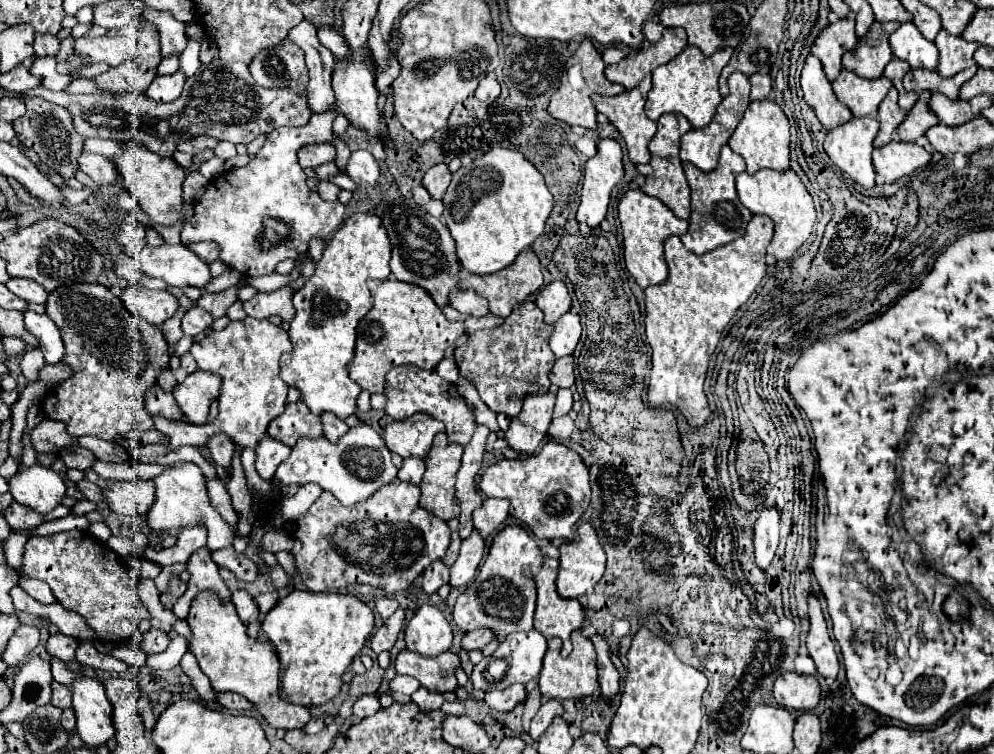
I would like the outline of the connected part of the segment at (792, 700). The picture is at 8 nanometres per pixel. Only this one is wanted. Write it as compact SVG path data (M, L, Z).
M782 673L774 683L774 699L786 709L812 711L820 703L818 679L798 673Z

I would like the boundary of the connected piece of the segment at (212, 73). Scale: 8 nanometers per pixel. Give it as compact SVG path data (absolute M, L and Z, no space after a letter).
M222 61L202 65L196 75L186 79L182 95L170 103L156 103L144 95L128 95L126 99L116 99L96 95L72 95L66 91L50 91L46 87L34 87L26 95L42 95L50 103L64 105L72 113L74 127L82 137L132 139L162 157L172 157L180 143L196 135L210 135L220 141L230 141L234 145L248 145L258 135L270 133L276 127L300 127L312 115L306 99L294 95L294 91L290 91L288 87L258 87L244 63Z

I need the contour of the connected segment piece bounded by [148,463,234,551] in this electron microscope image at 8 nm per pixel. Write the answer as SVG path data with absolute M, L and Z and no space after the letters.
M176 463L170 471L154 477L154 483L158 485L158 501L154 501L154 507L150 507L148 511L148 525L154 531L172 531L172 529L180 531L184 527L206 527L208 547L212 551L218 551L234 543L234 529L212 507L204 481L206 481L204 473L194 463Z

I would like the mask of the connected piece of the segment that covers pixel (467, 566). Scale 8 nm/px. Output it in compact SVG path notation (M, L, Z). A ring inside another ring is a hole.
M474 529L472 535L462 541L460 555L458 555L456 563L450 567L450 571L452 571L450 585L454 585L454 587L468 585L474 579L482 557L484 557L484 539L478 533L478 529Z

